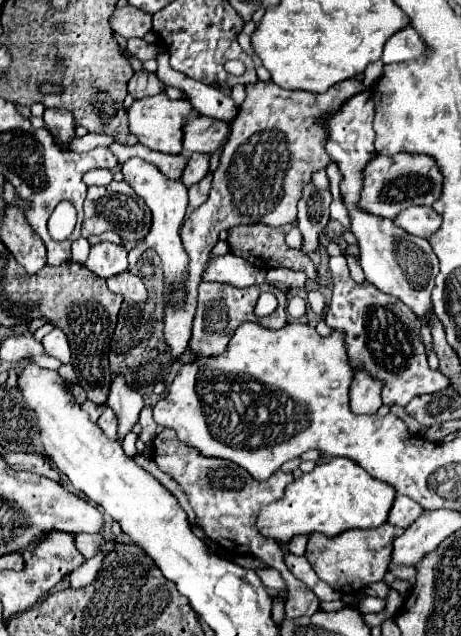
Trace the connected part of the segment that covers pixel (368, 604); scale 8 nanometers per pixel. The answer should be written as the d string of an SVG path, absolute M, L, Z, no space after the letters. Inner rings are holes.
M367 596L363 598L359 604L357 604L359 612L361 614L369 614L369 612L381 612L385 608L385 600L381 598L373 598L373 596Z

